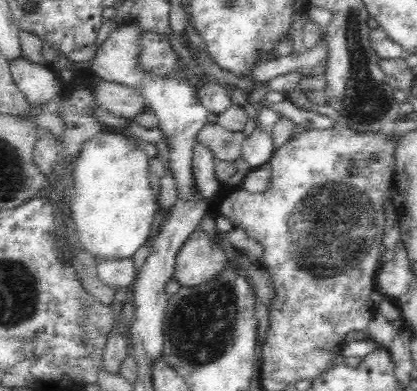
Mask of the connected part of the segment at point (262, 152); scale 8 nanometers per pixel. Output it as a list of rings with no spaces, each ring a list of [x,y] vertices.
[[[272,112],[268,118],[264,118],[264,122],[259,122],[254,132],[242,143],[242,160],[246,160],[252,169],[269,162],[273,155],[272,131],[276,118],[280,116]]]

